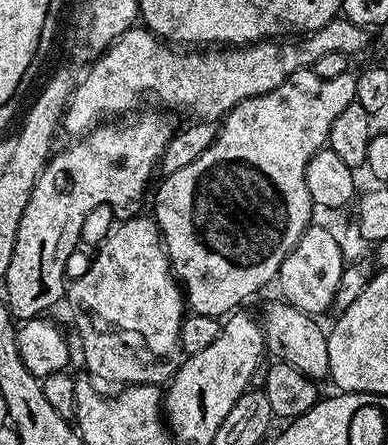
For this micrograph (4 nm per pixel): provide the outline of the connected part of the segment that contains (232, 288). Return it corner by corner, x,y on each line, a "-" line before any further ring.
309,68
298,70
275,90
242,100
225,113
211,146
191,166
183,166
183,170
175,170
160,181
151,216
193,312
224,317
240,309
248,296
276,277
279,266
314,219
315,205
305,181
309,160
328,145
331,122
335,122
339,110
356,101
356,81
352,71
328,80

